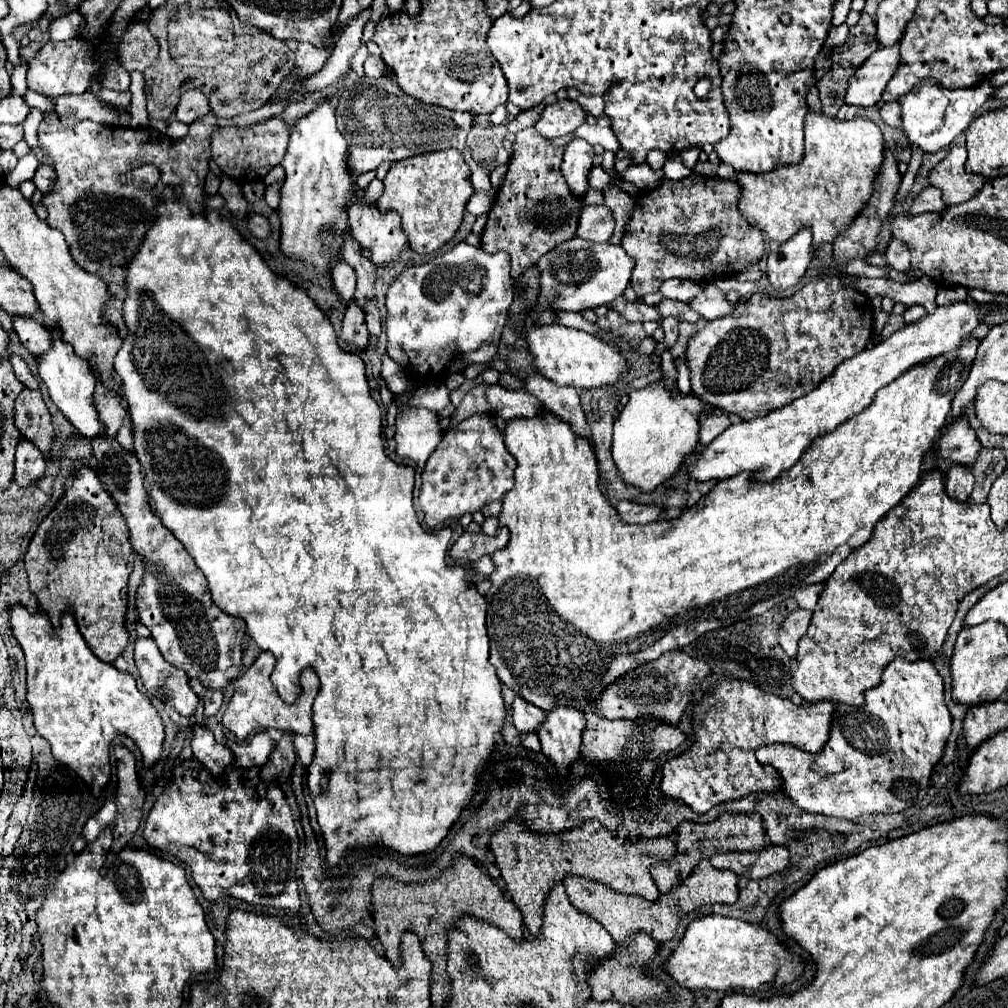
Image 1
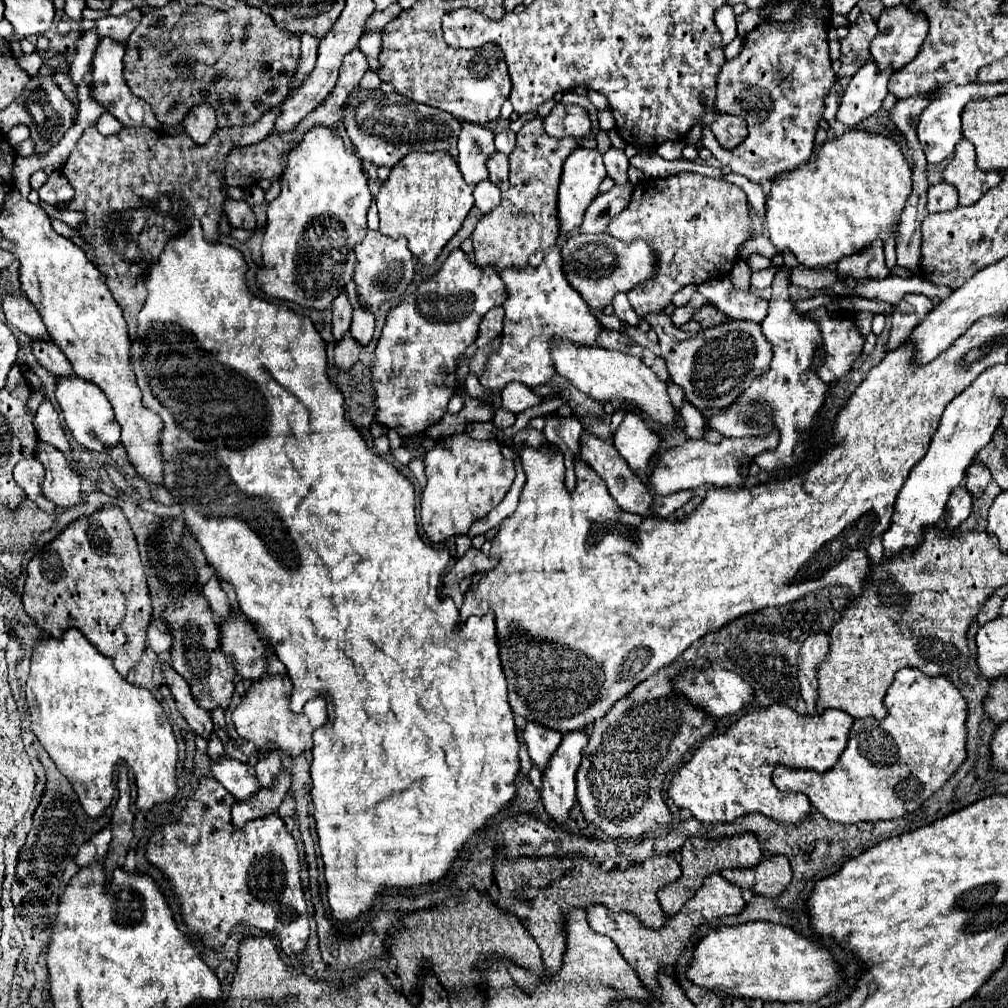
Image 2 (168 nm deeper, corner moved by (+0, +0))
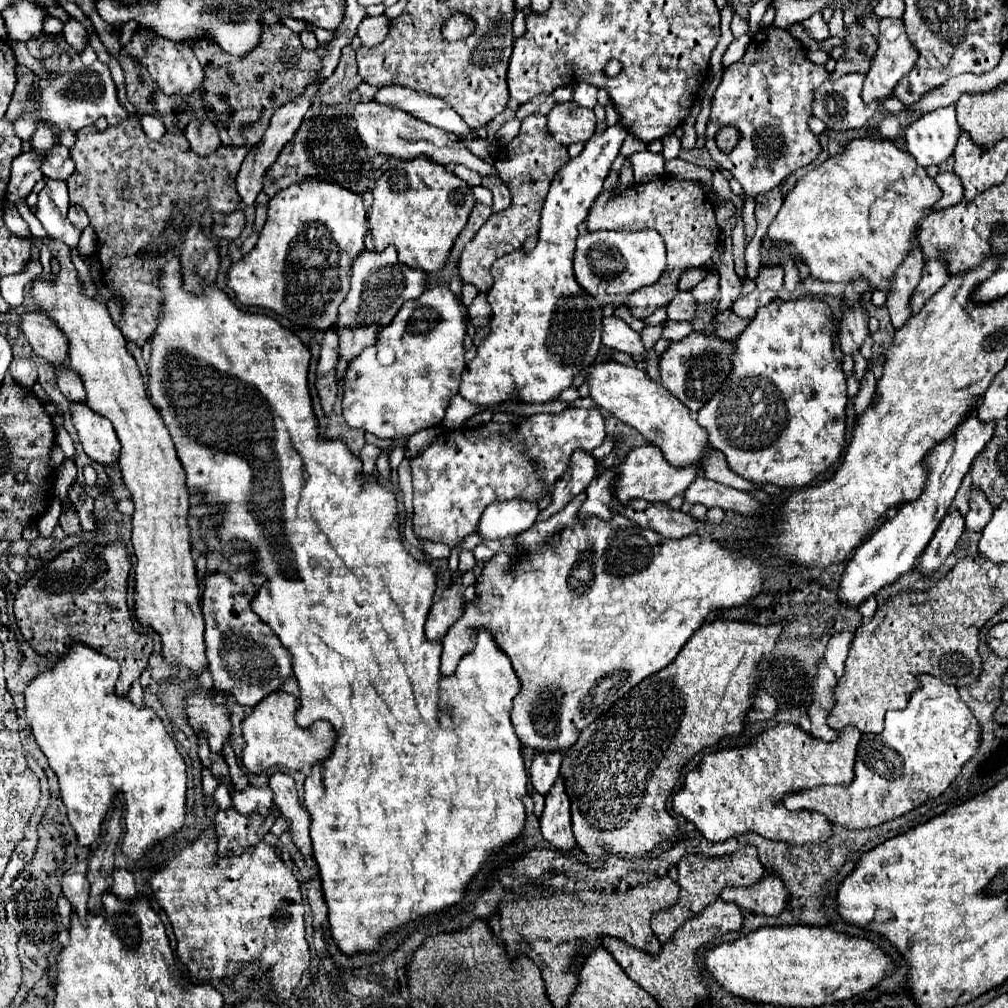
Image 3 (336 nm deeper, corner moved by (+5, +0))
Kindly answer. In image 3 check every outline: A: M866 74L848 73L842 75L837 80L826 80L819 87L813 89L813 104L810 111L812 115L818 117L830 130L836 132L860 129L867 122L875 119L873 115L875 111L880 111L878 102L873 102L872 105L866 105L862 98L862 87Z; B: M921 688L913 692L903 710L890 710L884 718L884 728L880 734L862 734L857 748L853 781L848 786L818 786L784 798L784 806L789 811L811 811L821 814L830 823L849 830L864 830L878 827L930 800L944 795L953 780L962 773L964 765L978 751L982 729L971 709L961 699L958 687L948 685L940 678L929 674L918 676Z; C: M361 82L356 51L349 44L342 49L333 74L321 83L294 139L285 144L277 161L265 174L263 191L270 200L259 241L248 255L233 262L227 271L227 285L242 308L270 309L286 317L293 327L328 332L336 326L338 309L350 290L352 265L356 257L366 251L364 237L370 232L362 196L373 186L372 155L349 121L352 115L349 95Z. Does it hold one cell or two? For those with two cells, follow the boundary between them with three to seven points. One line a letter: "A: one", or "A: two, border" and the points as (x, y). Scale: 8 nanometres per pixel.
A: one
B: one
C: two, border (361, 196), (337, 183), (313, 177), (305, 178), (287, 186), (270, 198)

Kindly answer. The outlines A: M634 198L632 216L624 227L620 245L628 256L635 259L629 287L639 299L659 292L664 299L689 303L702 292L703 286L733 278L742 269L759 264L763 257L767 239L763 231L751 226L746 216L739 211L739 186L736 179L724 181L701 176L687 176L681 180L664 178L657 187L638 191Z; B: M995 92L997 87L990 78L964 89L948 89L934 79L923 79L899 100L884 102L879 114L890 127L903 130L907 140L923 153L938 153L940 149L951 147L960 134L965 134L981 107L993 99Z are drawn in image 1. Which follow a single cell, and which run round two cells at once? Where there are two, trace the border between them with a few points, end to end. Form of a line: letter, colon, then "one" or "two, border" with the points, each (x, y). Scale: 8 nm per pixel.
A: two, border (702, 286), (699, 282), (693, 280), (674, 277), (668, 279), (658, 289), (659, 291)
B: two, border (899, 100), (898, 103), (901, 106), (900, 119), (903, 129)

